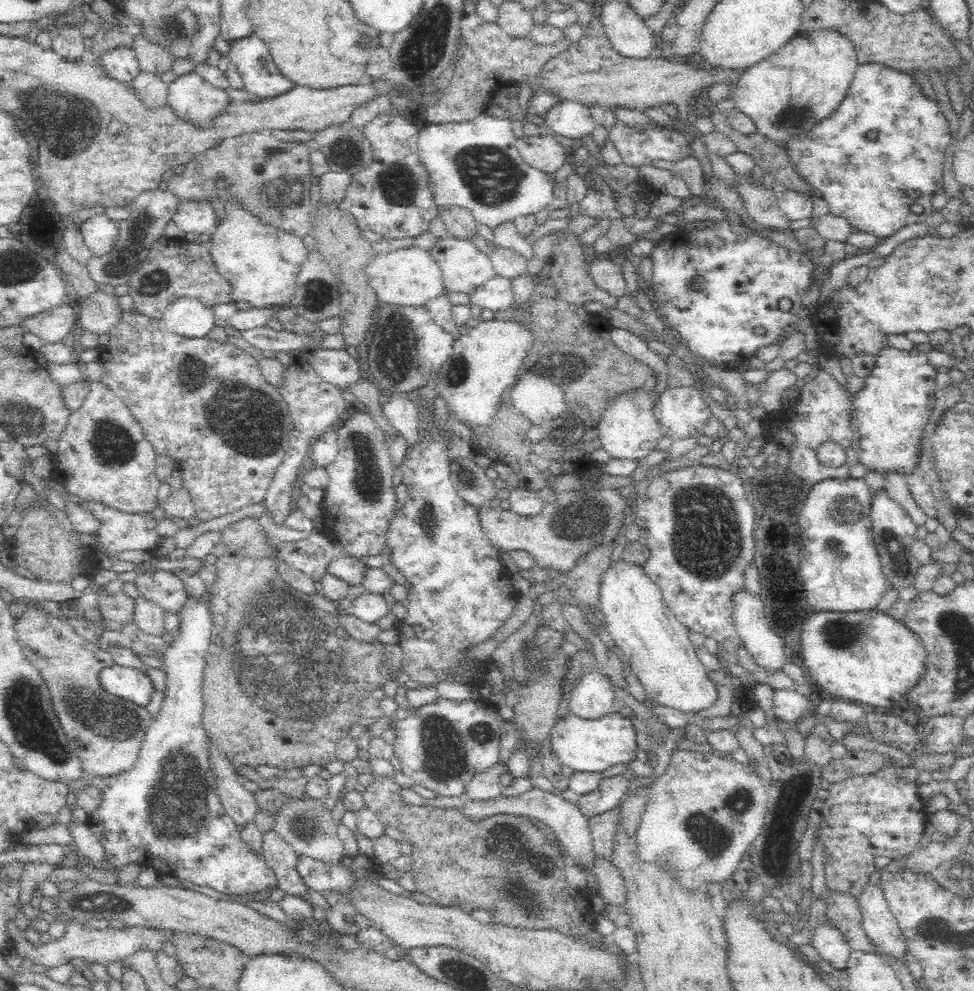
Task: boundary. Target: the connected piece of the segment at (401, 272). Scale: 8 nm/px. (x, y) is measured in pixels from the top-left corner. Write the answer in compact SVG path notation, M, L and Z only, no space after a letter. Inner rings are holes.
M414 246L378 253L364 268L366 285L385 306L416 308L444 293L441 270L426 250Z

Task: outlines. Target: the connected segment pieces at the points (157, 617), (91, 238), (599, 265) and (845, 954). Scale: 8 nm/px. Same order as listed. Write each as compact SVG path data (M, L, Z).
M140 598L136 600L136 614L134 614L134 625L138 627L146 637L152 637L163 641L166 636L166 613L159 606Z
M97 215L88 221L79 222L85 245L92 257L108 255L117 248L120 237L119 224L105 215Z
M590 256L590 262L590 274L594 285L610 294L614 299L624 298L627 285L622 275L622 267L610 259L604 259L602 256Z
M820 924L811 938L820 960L824 960L832 971L844 971L848 966L851 948L846 944L844 937L829 926Z

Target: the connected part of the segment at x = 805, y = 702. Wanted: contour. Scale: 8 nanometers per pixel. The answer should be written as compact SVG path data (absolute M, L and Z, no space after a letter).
M775 690L772 714L783 723L796 723L808 716L810 698L792 690Z

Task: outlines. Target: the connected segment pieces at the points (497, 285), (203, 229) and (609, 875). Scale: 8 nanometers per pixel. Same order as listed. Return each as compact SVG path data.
M494 275L490 280L487 280L474 297L470 298L472 305L476 304L481 308L488 308L492 312L500 313L514 305L515 289L512 281Z
M184 200L172 220L185 234L195 233L199 236L210 233L219 226L218 214L211 200Z
M596 858L594 875L602 898L611 905L624 907L628 900L628 889L621 872L612 863Z

